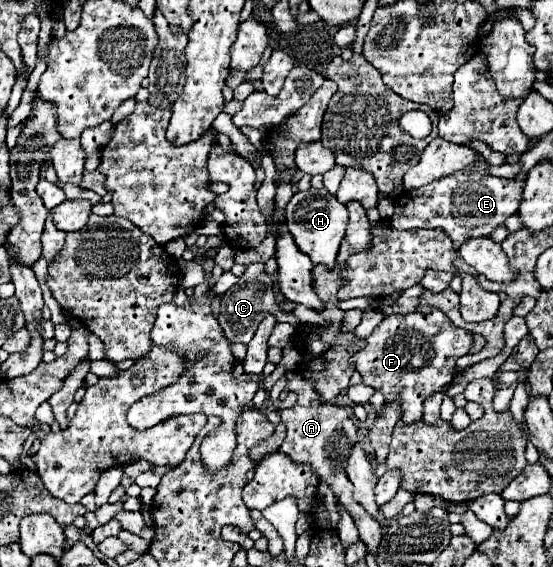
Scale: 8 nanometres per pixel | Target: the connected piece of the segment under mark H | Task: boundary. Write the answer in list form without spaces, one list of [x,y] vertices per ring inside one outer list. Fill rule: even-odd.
[[[326,188],[296,192],[286,206],[286,224],[292,238],[296,240],[296,246],[304,254],[308,254],[314,264],[326,264],[328,268],[334,268],[336,252],[348,224],[348,210],[344,204],[338,202],[336,196],[332,196]]]

